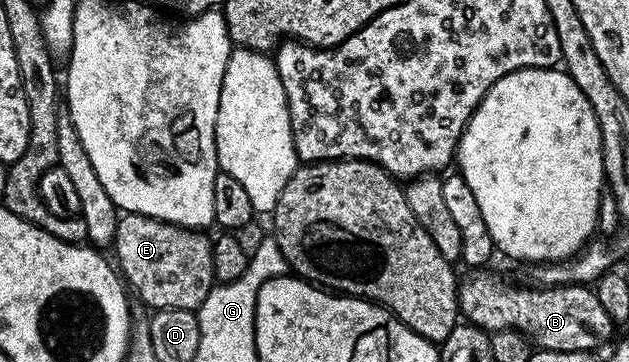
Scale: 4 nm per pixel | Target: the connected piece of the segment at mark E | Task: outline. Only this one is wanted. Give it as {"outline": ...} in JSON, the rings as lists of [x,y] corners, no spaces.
{"outline":[[[124,213],[117,221],[115,238],[111,245],[117,251],[116,267],[123,277],[124,283],[137,294],[140,303],[149,310],[163,308],[198,309],[207,298],[207,294],[215,287],[213,279],[213,245],[206,233],[191,228],[181,228],[178,224],[168,224],[143,214]]]}

